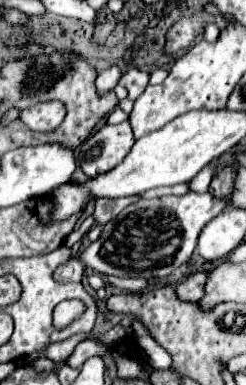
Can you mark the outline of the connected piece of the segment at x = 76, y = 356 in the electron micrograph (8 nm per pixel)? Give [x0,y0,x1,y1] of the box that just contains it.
[66,340,110,368]

